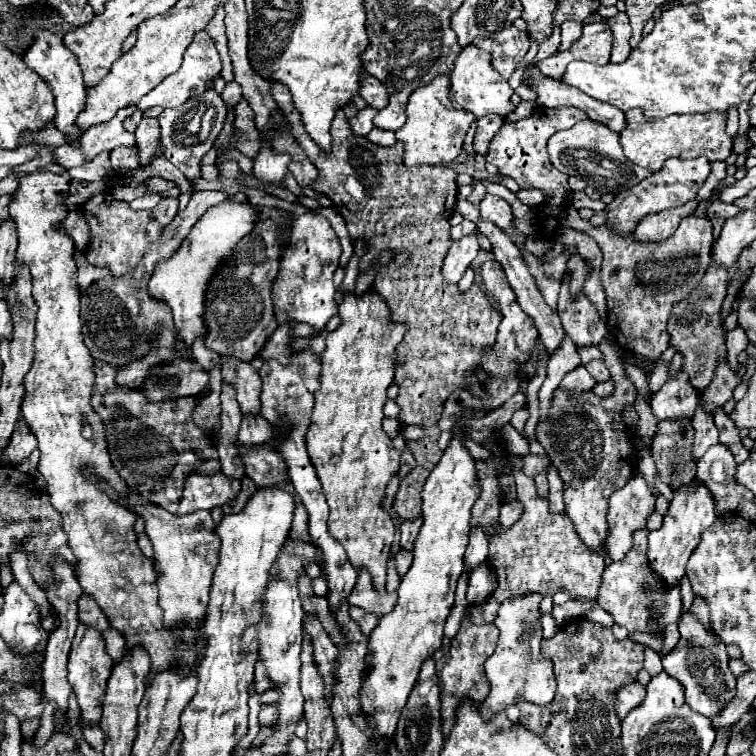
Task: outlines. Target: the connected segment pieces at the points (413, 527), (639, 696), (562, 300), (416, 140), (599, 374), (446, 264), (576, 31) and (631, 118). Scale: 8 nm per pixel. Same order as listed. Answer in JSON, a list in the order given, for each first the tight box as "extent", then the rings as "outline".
[{"extent":[401,516,423,548],"outline":[[[423,516],[413,518],[413,520],[403,520],[401,524],[401,548],[411,548],[417,534],[419,534],[419,526],[423,522]]]},{"extent":[615,682,645,720],"outline":[[[633,682],[633,684],[623,686],[617,692],[617,702],[615,702],[615,708],[617,708],[619,718],[623,720],[633,708],[637,708],[643,702],[643,698],[645,698],[645,688],[639,682]]]},{"extent":[557,282,607,348],"outline":[[[563,282],[561,292],[559,292],[557,314],[563,322],[565,334],[579,348],[597,346],[607,334],[605,322],[599,318],[595,306],[587,300],[585,294],[579,294],[579,298],[571,302],[571,294],[567,294],[567,282]]]},{"extent":[395,74,475,166],"outline":[[[437,74],[427,86],[417,88],[407,102],[407,122],[395,132],[397,140],[405,142],[405,166],[415,164],[449,164],[463,148],[465,134],[475,116],[467,110],[457,110],[449,100],[449,76]]]},{"extent":[585,360,611,382],"outline":[[[591,360],[585,368],[587,368],[587,372],[589,372],[597,382],[607,382],[607,380],[611,378],[611,374],[609,374],[609,370],[605,368],[603,360]]]},{"extent":[443,234,479,284],"outline":[[[469,234],[463,236],[459,242],[453,242],[445,260],[443,260],[443,278],[447,284],[457,284],[461,280],[461,276],[465,274],[465,270],[469,268],[469,264],[473,262],[473,258],[479,252],[479,244],[477,244],[477,236]]]},{"extent":[559,22,583,50],"outline":[[[563,22],[561,24],[561,46],[559,50],[567,50],[567,46],[571,46],[571,42],[575,42],[575,38],[579,38],[583,24],[579,22]]]},{"extent":[621,110,733,170],"outline":[[[639,110],[625,112],[627,126],[621,130],[621,146],[625,150],[625,156],[643,168],[659,170],[667,158],[679,158],[679,160],[691,160],[705,156],[709,162],[725,160],[731,154],[733,140],[725,134],[725,114],[693,114],[693,116],[667,116],[663,120],[647,122]]]}]

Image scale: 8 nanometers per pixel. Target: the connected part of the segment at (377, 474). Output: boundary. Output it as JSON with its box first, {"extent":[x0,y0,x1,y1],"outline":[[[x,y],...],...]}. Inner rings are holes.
{"extent":[305,288,407,590],"outline":[[[371,288],[359,296],[355,292],[343,294],[343,300],[339,304],[339,318],[339,328],[325,336],[327,348],[321,354],[321,388],[315,392],[311,424],[305,436],[307,452],[317,470],[317,478],[323,484],[323,494],[331,508],[327,520],[329,532],[343,544],[347,558],[355,566],[355,570],[365,566],[373,576],[375,588],[385,590],[385,564],[391,552],[395,526],[391,514],[383,508],[381,502],[385,498],[389,480],[395,476],[399,468],[399,452],[395,450],[391,438],[383,432],[381,420],[385,418],[383,406],[387,402],[387,388],[393,384],[395,374],[395,348],[407,334],[407,326],[403,322],[393,320],[387,302],[383,302],[377,290]]]}

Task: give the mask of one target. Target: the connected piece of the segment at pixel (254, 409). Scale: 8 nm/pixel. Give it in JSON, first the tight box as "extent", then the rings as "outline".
{"extent":[221,356,261,416],"outline":[[[221,356],[221,378],[235,388],[243,416],[259,412],[261,376],[249,362]]]}

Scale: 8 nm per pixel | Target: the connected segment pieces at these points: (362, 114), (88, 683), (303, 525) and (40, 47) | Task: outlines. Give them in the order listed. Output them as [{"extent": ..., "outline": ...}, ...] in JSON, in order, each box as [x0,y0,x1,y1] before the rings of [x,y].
[{"extent":[349,104,377,136],"outline":[[[367,104],[363,110],[359,110],[359,112],[349,120],[351,130],[353,130],[355,134],[359,134],[359,136],[365,136],[365,134],[373,128],[373,116],[375,116],[375,114],[377,114],[377,110]]]},{"extent":[69,624,113,726],"outline":[[[79,624],[77,634],[73,638],[71,654],[69,654],[69,684],[77,696],[79,708],[81,708],[81,718],[87,726],[97,726],[101,722],[101,706],[103,706],[103,690],[107,686],[107,678],[113,668],[113,660],[105,650],[105,640],[101,632]]]},{"extent":[289,498,309,538],"outline":[[[297,498],[297,508],[295,508],[295,520],[293,520],[293,526],[291,526],[291,532],[289,532],[291,538],[309,538],[307,534],[307,512],[303,510],[299,498]]]},{"extent":[23,28,85,142],"outline":[[[39,28],[35,30],[33,44],[23,52],[23,62],[51,84],[55,96],[55,108],[57,108],[55,126],[61,132],[65,132],[71,142],[75,142],[75,138],[79,138],[79,130],[75,130],[75,114],[79,114],[79,110],[83,110],[85,106],[85,84],[75,54],[71,54],[71,50],[63,44],[63,38],[59,34],[47,28]]]}]

